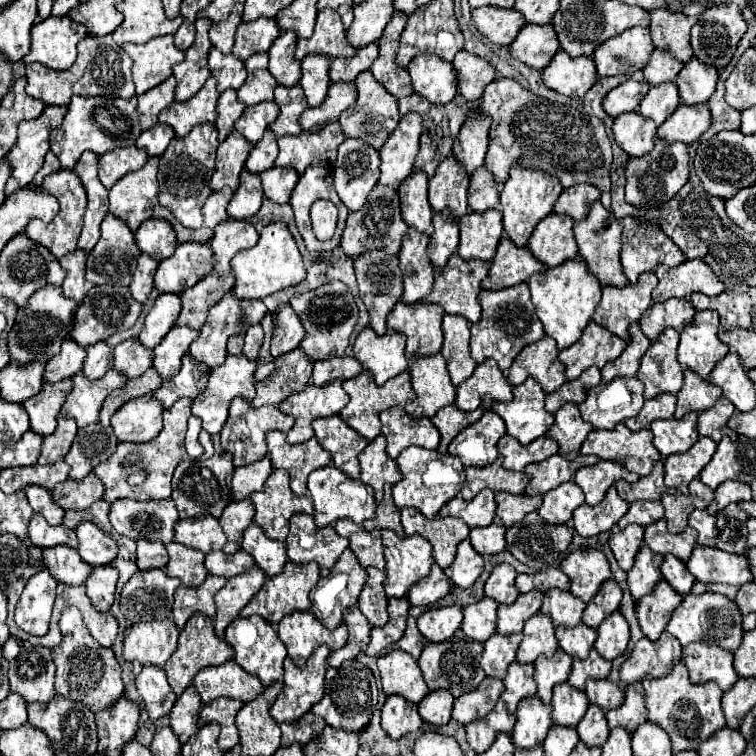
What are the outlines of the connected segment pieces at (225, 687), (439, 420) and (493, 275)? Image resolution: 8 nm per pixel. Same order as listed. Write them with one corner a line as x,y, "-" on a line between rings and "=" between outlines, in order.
234,660
220,666
202,668
194,676
194,688
198,690
202,704
210,704
220,696
250,702
264,692
258,678
254,678
254,674
246,674
246,670
242,670
=
454,404
444,406
442,410
438,410
436,416
432,418
434,426
440,430
440,446
438,446
438,452
444,454
446,448
448,448
448,444
452,442
452,438
458,432
462,432
466,426
470,426
472,422
476,422
482,414
484,414
484,408
478,408
474,412
462,412
=
502,238
488,270
488,276
482,280
484,290
502,290
528,278
536,272
544,272
546,266
534,258
528,246
514,246
508,238

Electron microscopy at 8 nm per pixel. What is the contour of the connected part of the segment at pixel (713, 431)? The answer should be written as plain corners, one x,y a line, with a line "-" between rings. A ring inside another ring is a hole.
720,398
710,410
700,412
698,416
698,432
700,436
708,436
714,442
720,442
724,436
730,436
732,440
738,438
734,430
728,428
728,420
734,414
734,404
726,398

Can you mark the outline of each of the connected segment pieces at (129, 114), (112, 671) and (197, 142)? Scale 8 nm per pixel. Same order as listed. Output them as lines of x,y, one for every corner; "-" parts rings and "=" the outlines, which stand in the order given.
74,96
64,124
52,130
50,150
62,162
62,168
74,168
82,152
90,150
94,154
106,154
118,146
130,146
140,136
140,122
136,112
136,98
112,98
112,96
=
70,606
62,612
60,618
60,630
62,630
62,644
58,648
52,648
54,662
56,662
56,692
64,698
82,700
86,702
94,712
110,708
124,692
122,680
120,680
120,664
112,650
98,646
94,638
88,634
80,610
=
206,122
206,124
194,126
188,136
174,138
174,142
170,142
166,152
160,156
158,200
162,206
168,206
172,214
188,228
202,226
202,206
204,206
204,200
212,192
210,174
214,170
216,148
218,148
218,130
212,122

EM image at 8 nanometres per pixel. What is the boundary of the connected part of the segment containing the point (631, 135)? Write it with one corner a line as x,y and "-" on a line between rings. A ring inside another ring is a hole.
626,112
620,114
614,120
614,138
616,144
628,154
628,156
642,156
652,148
654,136
656,136
656,124
650,122
650,118
642,118
638,112

